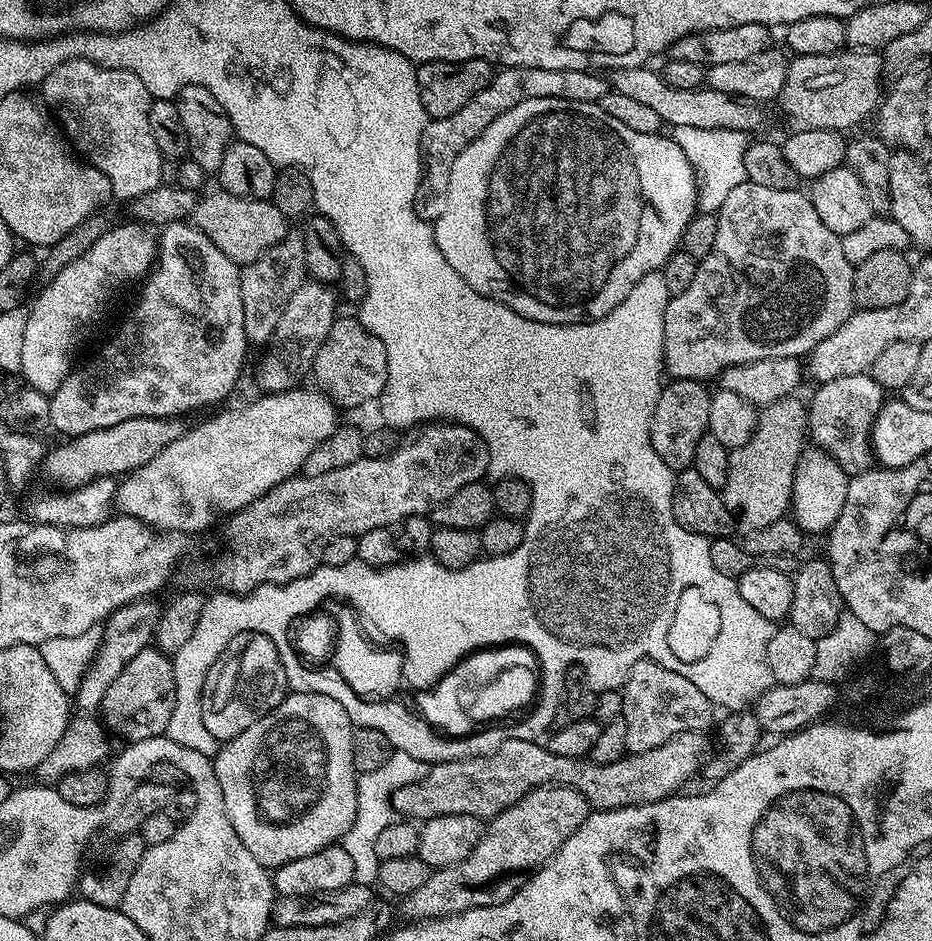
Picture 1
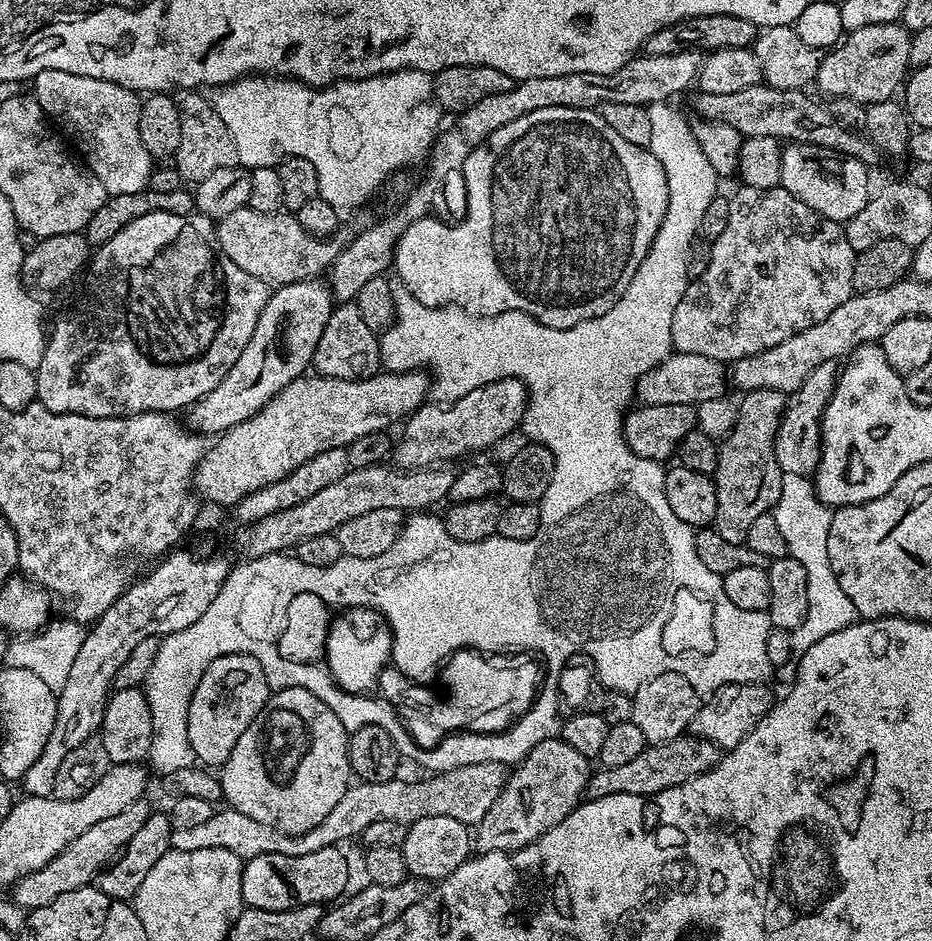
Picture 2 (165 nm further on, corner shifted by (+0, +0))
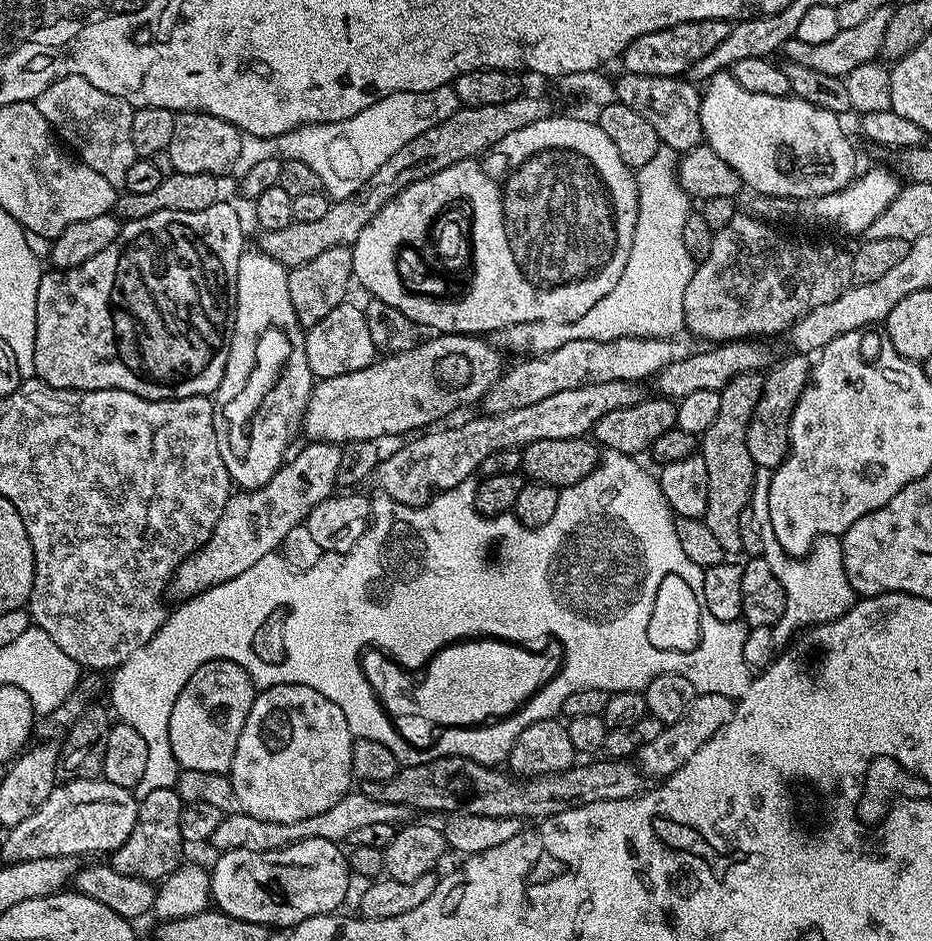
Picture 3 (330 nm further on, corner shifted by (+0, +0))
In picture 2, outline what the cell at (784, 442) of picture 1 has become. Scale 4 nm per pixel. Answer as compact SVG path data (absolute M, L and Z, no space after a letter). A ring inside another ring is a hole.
M758 390L743 393L738 400L738 418L732 433L720 444L718 466L714 473L718 510L714 525L718 534L729 542L744 543L750 526L762 514L771 512L782 494L783 470L778 466L774 454L774 442L778 434L780 419L784 416L785 393L778 390Z

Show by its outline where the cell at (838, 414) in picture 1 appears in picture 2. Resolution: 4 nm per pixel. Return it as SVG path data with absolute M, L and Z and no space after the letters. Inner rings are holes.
M837 361L822 362L798 386L798 390L787 397L784 416L780 419L778 434L774 442L774 454L783 472L811 477L820 461L820 420L836 389L838 379ZM837 367L837 368L836 368Z

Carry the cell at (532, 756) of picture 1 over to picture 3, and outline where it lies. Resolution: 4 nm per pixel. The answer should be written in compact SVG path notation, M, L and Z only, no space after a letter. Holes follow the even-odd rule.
M349 790L342 799L334 802L334 806L330 806L330 810L326 810L322 814L314 814L314 818L302 818L302 822L262 822L242 811L225 815L224 820L218 822L218 830L214 830L210 841L211 847L216 847L217 853L230 850L269 852L310 838L326 838L344 842L347 841L350 834L354 834L354 830L360 829L361 826L370 826L374 822L386 822L400 826L409 819L409 809L403 808L400 804L387 804L385 800L379 799L375 795L367 796L364 792L356 791Z

